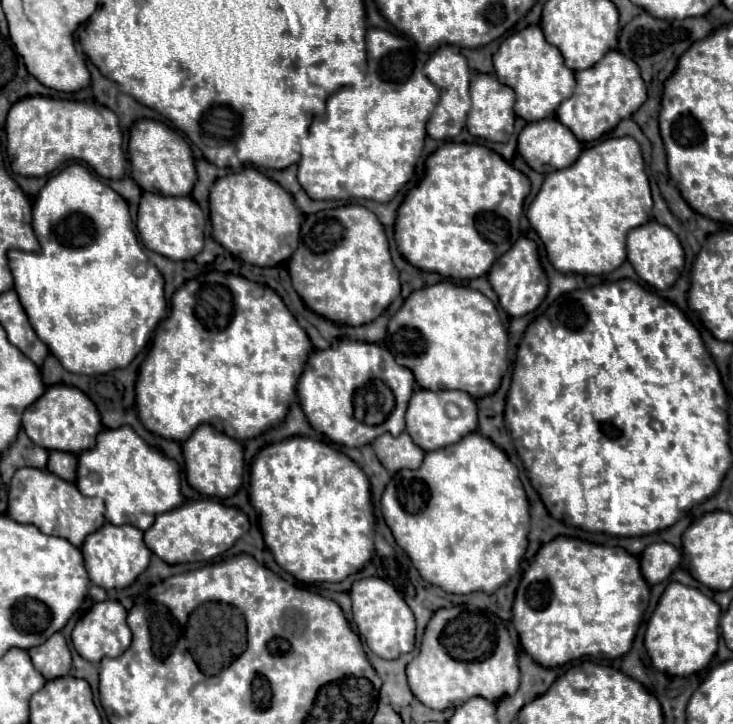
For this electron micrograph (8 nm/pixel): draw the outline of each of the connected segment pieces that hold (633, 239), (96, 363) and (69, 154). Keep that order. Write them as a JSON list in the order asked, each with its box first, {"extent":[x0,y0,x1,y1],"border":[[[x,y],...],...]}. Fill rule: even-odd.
[{"extent":[626,221,684,291],"border":[[[648,221],[646,225],[636,227],[636,231],[630,231],[626,249],[628,249],[628,261],[632,263],[640,279],[658,291],[666,291],[668,287],[672,287],[684,269],[684,249],[678,237],[668,227],[656,221]]]},{"extent":[10,165,166,375],"border":[[[68,165],[48,179],[34,203],[32,229],[40,241],[40,253],[10,251],[14,289],[24,305],[34,331],[48,345],[64,369],[84,375],[102,375],[126,367],[150,341],[156,325],[166,315],[164,279],[148,261],[132,231],[128,203],[94,177],[84,165]],[[138,269],[144,269],[138,275]]]},{"extent":[6,97,126,179],"border":[[[24,97],[14,103],[6,119],[6,151],[12,171],[24,177],[44,177],[66,161],[84,161],[104,179],[122,179],[126,157],[118,117],[104,105],[88,105],[68,99]]]}]

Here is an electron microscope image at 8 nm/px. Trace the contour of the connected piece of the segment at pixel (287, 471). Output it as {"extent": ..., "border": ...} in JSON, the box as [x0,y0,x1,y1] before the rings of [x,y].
{"extent":[250,437,374,583],"border":[[[290,437],[290,439],[284,439],[280,443],[274,443],[274,445],[264,447],[258,453],[256,463],[252,465],[250,503],[252,503],[254,511],[260,517],[260,531],[264,535],[264,541],[266,541],[268,549],[272,551],[276,563],[284,571],[292,573],[298,581],[304,581],[304,583],[324,583],[324,581],[328,581],[328,583],[340,583],[348,575],[358,573],[370,561],[370,557],[374,553],[374,513],[372,513],[372,503],[370,503],[370,481],[368,481],[366,473],[350,457],[346,457],[344,453],[332,449],[330,445],[326,445],[322,441],[316,441],[316,439],[310,439],[310,437]]]}

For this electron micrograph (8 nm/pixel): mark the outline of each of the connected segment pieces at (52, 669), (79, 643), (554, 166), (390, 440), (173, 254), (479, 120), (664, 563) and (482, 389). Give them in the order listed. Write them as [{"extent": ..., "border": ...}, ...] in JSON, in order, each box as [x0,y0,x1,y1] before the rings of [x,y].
[{"extent":[28,633,72,679],"border":[[[62,633],[52,635],[52,639],[48,639],[46,643],[42,643],[40,647],[32,647],[28,653],[32,657],[34,667],[46,679],[64,677],[64,675],[68,675],[68,671],[72,667],[70,649],[68,649],[66,639],[64,639]]]},{"extent":[72,601,132,663],"border":[[[118,601],[96,603],[76,623],[76,627],[72,631],[72,643],[74,643],[74,649],[80,653],[80,657],[90,661],[90,663],[100,663],[102,657],[122,655],[132,643],[132,633],[130,633],[130,627],[126,625],[126,609]]]},{"extent":[518,117,582,173],"border":[[[556,117],[528,123],[518,137],[518,153],[538,173],[570,167],[582,153],[582,143]]]},{"extent":[372,431,424,473],"border":[[[404,431],[398,437],[394,435],[380,435],[374,443],[372,443],[380,463],[390,471],[396,473],[400,469],[412,469],[412,467],[420,467],[422,459],[424,459],[424,451],[410,439],[410,435]]]},{"extent":[136,193,206,261],"border":[[[144,193],[138,207],[136,230],[144,247],[156,251],[172,261],[192,259],[204,245],[206,215],[192,197],[164,197],[156,193]]]},{"extent":[468,75,514,143],"border":[[[474,75],[474,97],[468,113],[468,131],[474,137],[506,143],[514,133],[514,91],[494,75]]]},{"extent":[640,543,680,585],"border":[[[652,543],[640,555],[642,575],[648,585],[666,581],[670,573],[678,567],[678,563],[680,563],[680,553],[670,543]]]},{"extent":[386,283,508,399],"border":[[[436,283],[432,287],[414,291],[404,301],[400,311],[390,319],[386,347],[392,351],[396,363],[408,367],[414,373],[416,383],[422,389],[460,389],[474,399],[492,395],[500,387],[502,375],[508,367],[508,335],[500,323],[494,303],[480,291],[474,291],[470,287],[458,287],[452,283]]]}]

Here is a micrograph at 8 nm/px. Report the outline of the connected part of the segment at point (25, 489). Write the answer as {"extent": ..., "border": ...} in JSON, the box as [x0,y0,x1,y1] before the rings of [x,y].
{"extent":[8,469,104,547],"border":[[[18,469],[10,483],[8,515],[18,523],[36,525],[46,535],[56,535],[82,547],[84,539],[104,525],[104,501],[84,497],[74,483],[68,483],[46,469]]]}

